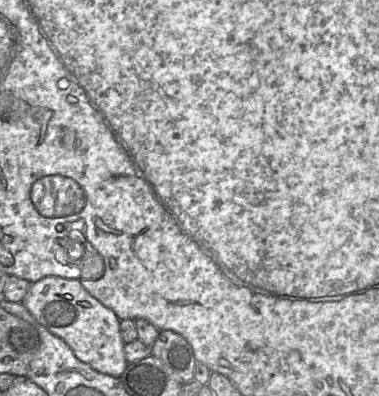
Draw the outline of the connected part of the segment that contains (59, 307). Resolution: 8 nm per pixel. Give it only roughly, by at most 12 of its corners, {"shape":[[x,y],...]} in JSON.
{"shape":[[75,279],[22,303],[82,362],[121,377],[120,319]]}

